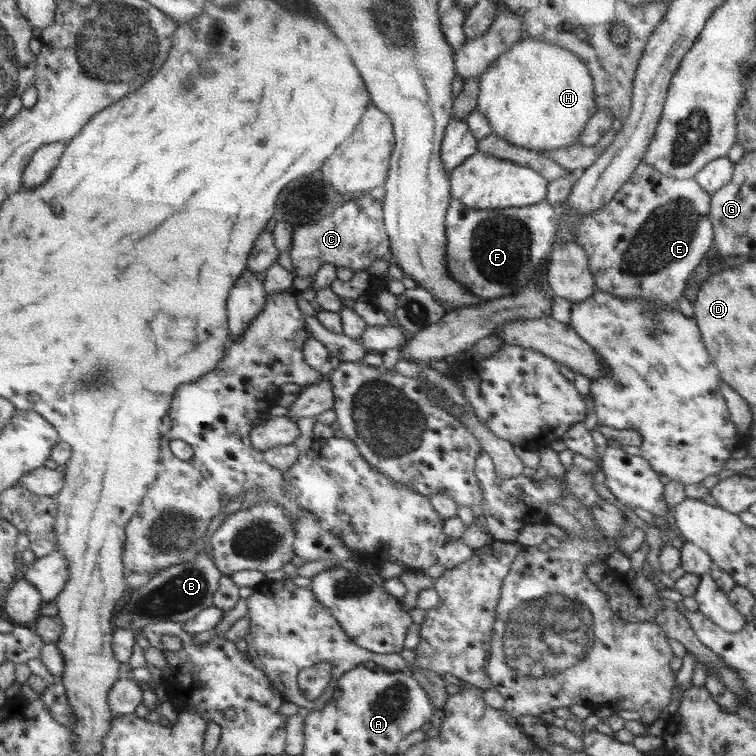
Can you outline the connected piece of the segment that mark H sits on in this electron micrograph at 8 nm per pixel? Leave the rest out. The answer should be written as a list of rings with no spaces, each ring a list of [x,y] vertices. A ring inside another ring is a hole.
[[[525,37],[506,50],[496,62],[480,77],[478,110],[493,126],[493,132],[517,146],[545,152],[559,147],[577,144],[577,135],[585,123],[596,112],[592,89],[592,78],[588,69],[567,49],[546,44],[535,38]]]

